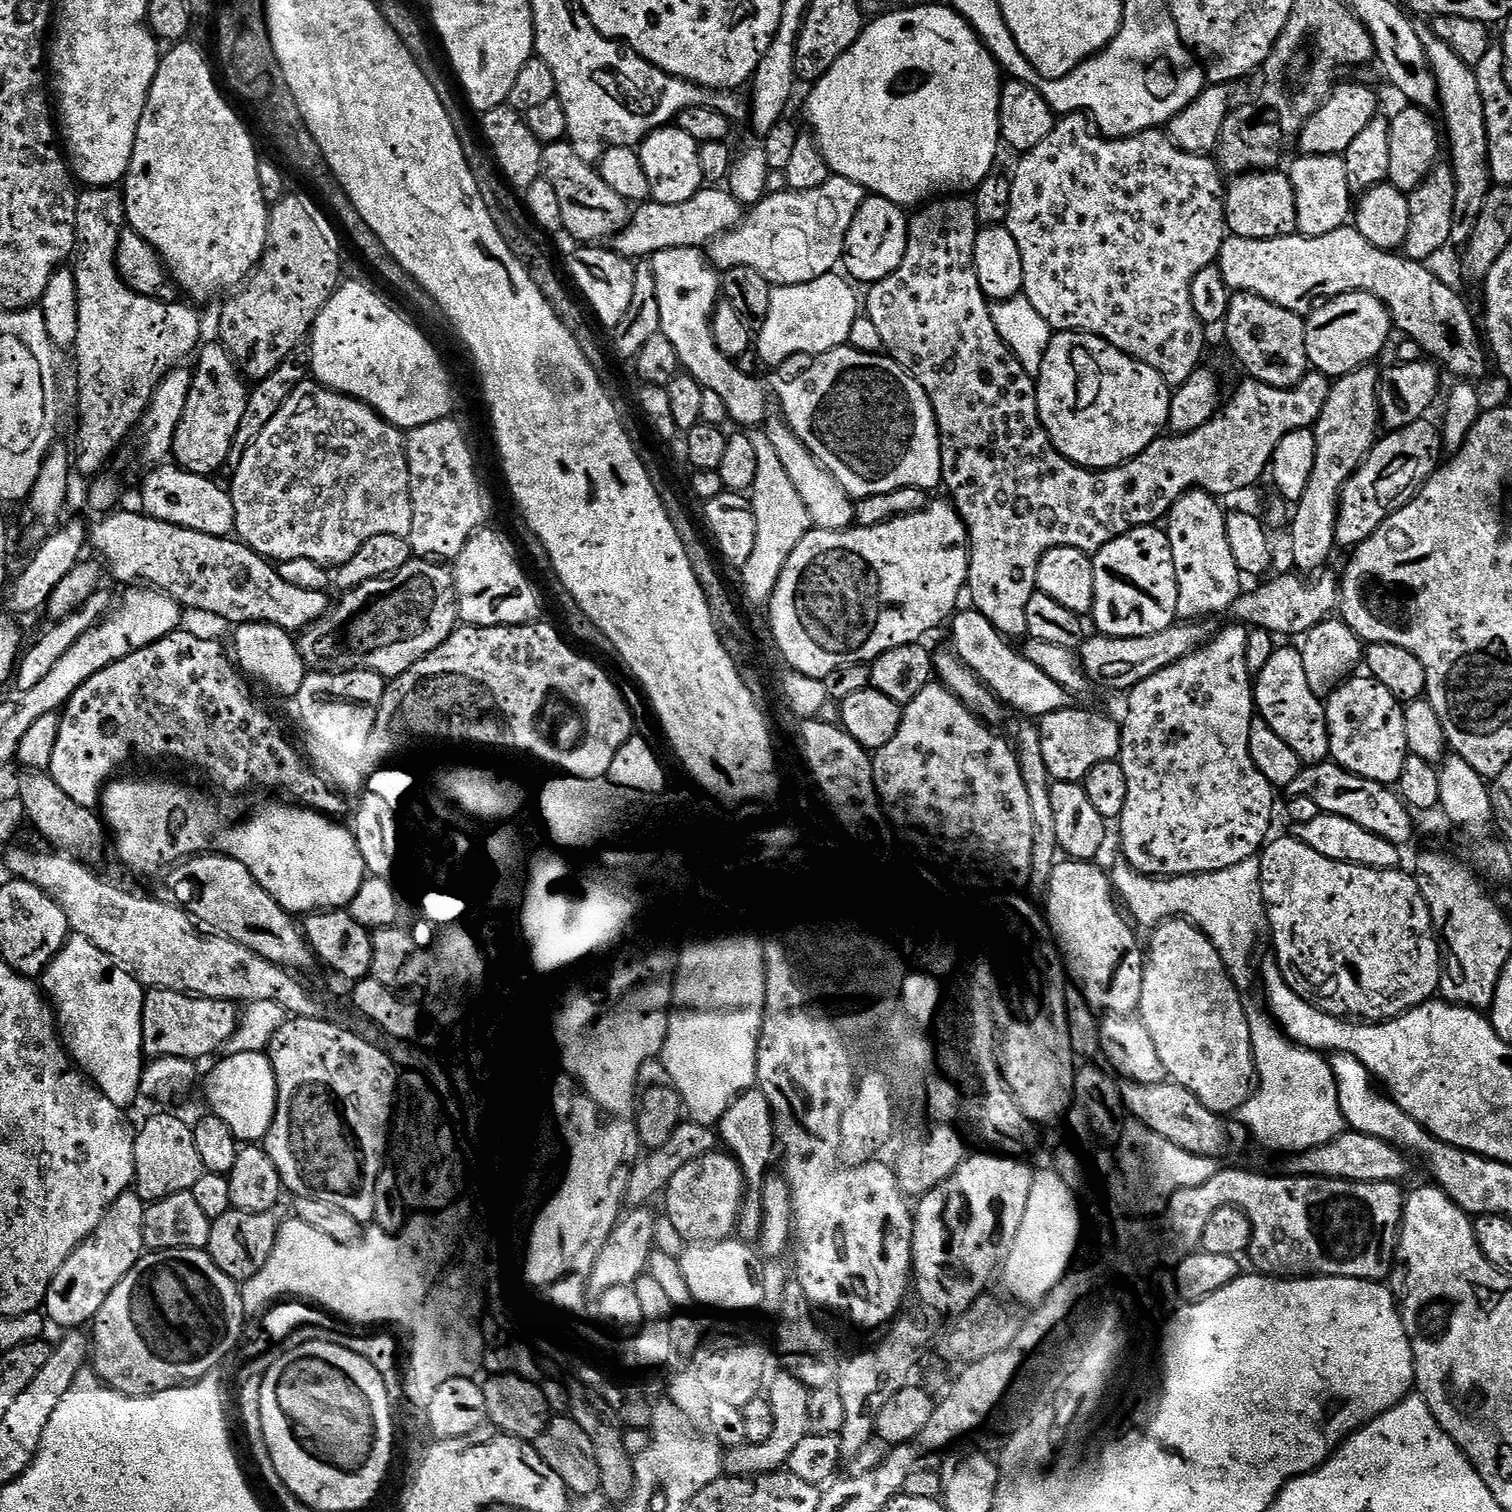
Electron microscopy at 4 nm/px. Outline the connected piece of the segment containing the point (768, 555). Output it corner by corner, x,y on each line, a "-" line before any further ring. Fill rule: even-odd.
771,442
757,443
758,478
750,490
752,509
758,522
758,538
754,544
754,554
750,554
747,564
743,565
744,580
752,588
772,590
780,580
790,554
806,533
814,527
812,514
803,501
802,494
794,486
790,474
785,470
777,450

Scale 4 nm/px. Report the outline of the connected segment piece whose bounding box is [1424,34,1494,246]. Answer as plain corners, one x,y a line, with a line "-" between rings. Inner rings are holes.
1432,34
1424,40
1424,49
1436,79
1438,106
1444,110
1446,148
1452,151
1450,167
1456,179
1456,205
1452,223
1453,245
1467,245
1468,239
1478,226
1482,208
1486,206
1486,196
1494,186
1492,167
1488,161
1488,131
1486,130
1486,110
1484,99
1479,93
1478,78
1473,65
1462,62
1462,58
1439,36

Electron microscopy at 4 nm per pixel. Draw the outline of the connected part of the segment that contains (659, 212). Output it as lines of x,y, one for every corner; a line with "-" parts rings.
705,186
694,198
677,204
644,202
631,213
628,225
611,237
610,247
620,256
655,257
668,248
703,249
715,236
729,232
742,219
742,205
720,186

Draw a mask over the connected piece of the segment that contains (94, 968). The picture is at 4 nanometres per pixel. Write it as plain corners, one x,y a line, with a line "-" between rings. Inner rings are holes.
75,934
69,935
60,953
44,969
43,980
43,995
54,1009
60,1043
73,1065
116,1108
127,1110
141,1095
140,1011
145,989
129,972
115,967
98,946

